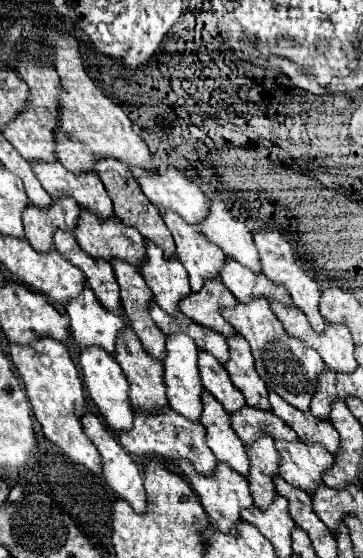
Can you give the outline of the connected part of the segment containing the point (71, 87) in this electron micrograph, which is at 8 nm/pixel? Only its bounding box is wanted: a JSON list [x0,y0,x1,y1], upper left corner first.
[46,31,156,173]

